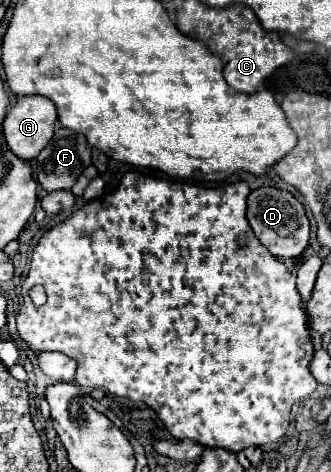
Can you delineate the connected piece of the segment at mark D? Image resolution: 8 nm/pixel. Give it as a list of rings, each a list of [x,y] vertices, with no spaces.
[[[262,187],[252,191],[248,197],[248,221],[260,243],[280,259],[298,257],[308,247],[308,217],[304,213],[302,203],[288,191],[276,187]]]

